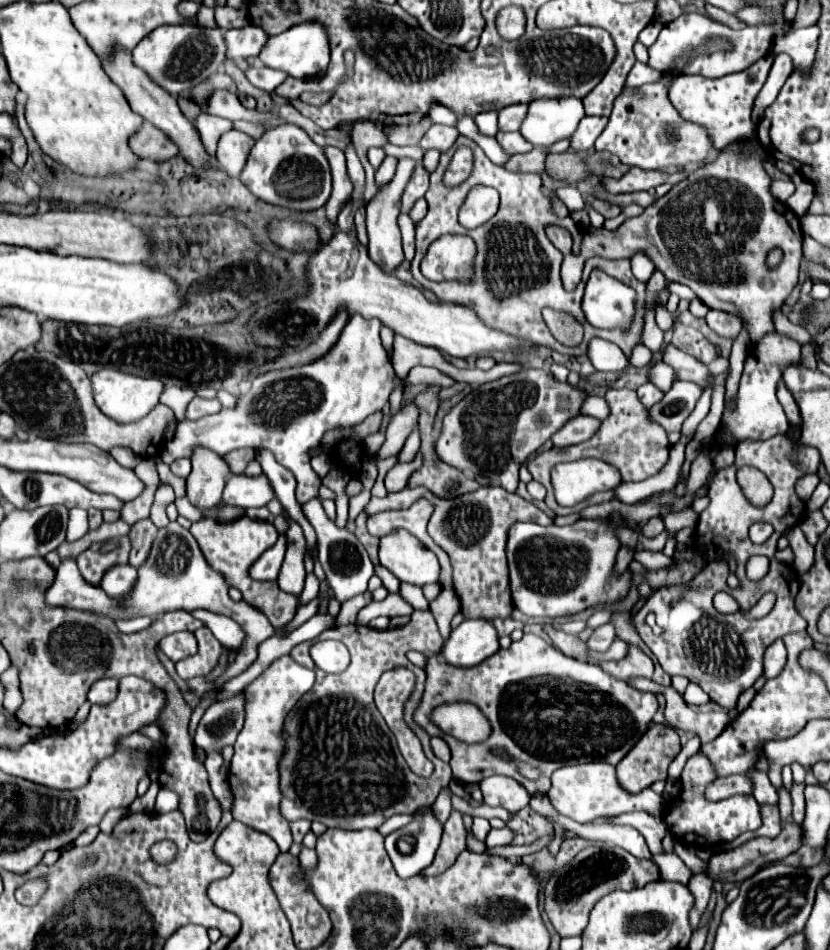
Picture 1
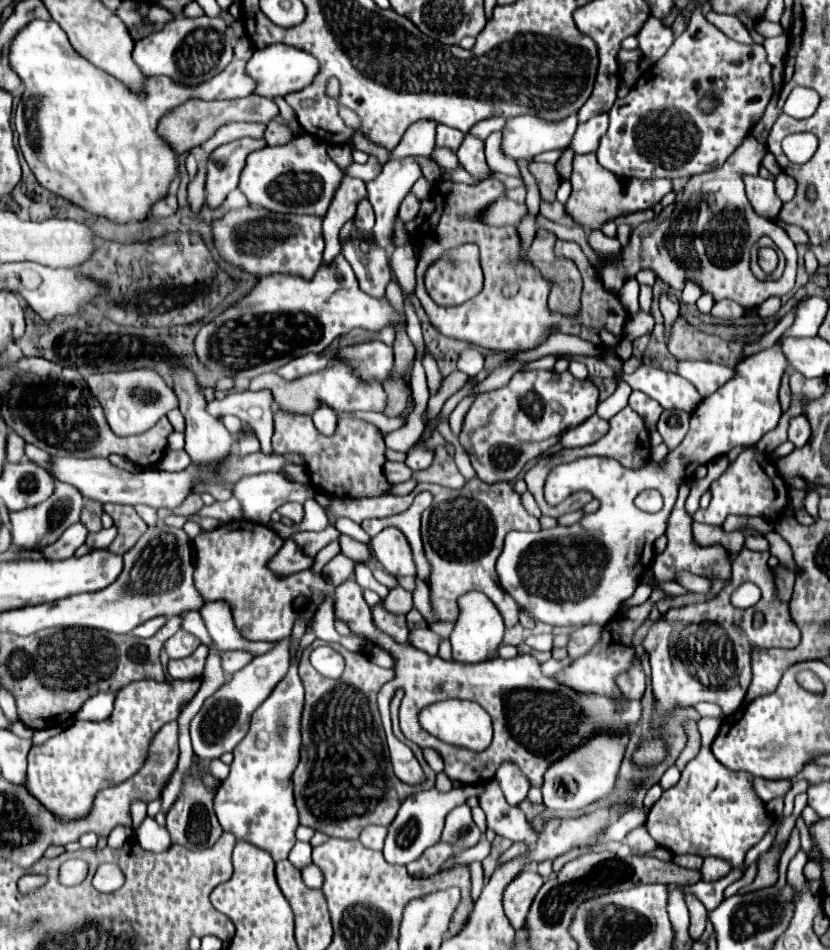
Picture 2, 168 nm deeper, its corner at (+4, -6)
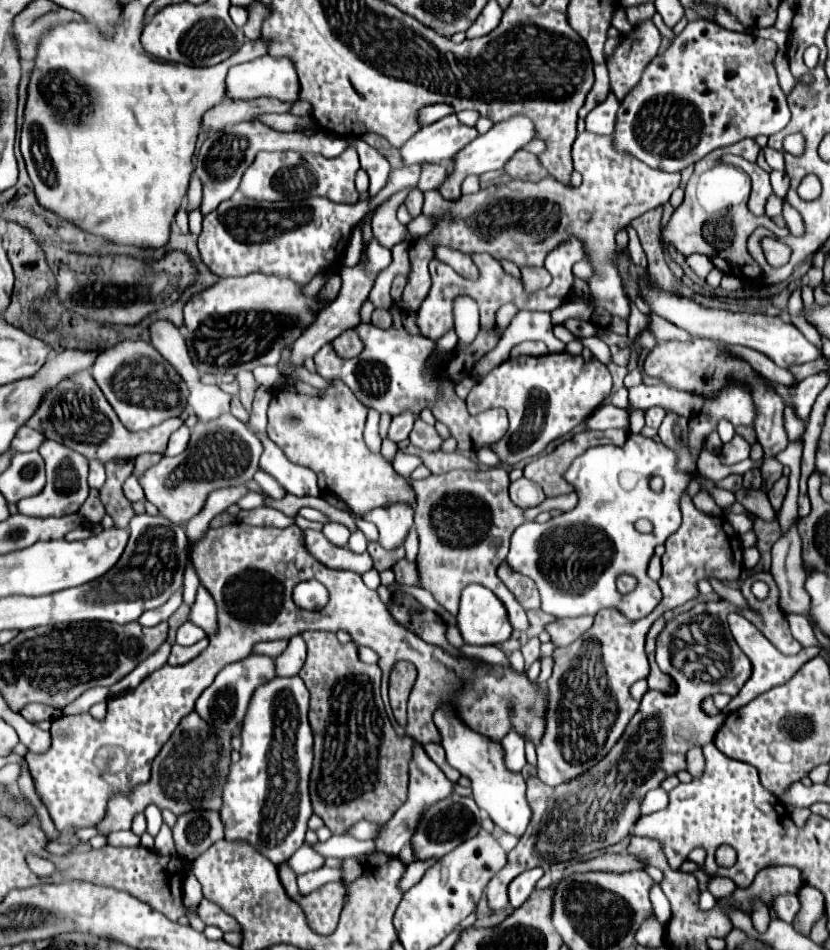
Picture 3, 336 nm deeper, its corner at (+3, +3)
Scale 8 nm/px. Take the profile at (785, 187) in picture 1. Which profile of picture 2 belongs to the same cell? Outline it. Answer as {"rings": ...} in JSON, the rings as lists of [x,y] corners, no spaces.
{"rings":[[[742,176],[742,180],[752,208],[764,218],[776,218],[782,208],[782,200],[776,196],[774,182],[762,176]]]}

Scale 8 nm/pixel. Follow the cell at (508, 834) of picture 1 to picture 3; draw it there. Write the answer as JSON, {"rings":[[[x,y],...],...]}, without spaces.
{"rings":[[[431,857],[431,859],[425,859],[425,861],[409,863],[409,865],[407,865],[407,871],[405,871],[403,879],[401,879],[401,889],[407,891],[409,887],[413,887],[413,885],[415,885],[423,875],[425,875],[425,871],[427,871],[429,867],[433,867],[437,861],[439,861],[439,859]]]}

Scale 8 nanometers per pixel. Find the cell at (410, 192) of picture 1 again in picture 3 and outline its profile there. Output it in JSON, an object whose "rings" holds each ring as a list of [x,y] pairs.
{"rings":[[[413,189],[413,191],[407,195],[405,205],[407,205],[409,213],[411,213],[413,217],[417,217],[417,215],[421,213],[421,205],[423,205],[423,193],[421,193],[419,189]]]}

